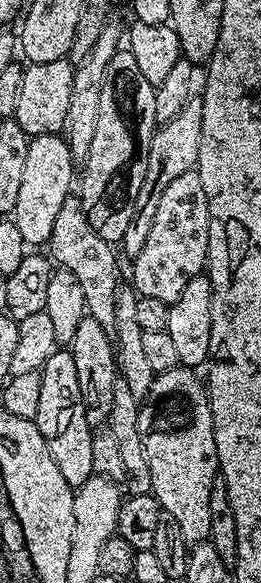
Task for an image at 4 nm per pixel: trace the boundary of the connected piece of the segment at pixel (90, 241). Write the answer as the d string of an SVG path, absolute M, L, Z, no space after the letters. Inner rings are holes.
M70 197L63 201L63 209L59 209L59 214L55 217L55 229L51 229L47 251L57 267L66 267L71 273L75 273L79 285L83 285L88 318L99 321L105 331L115 332L115 297L117 288L123 283L121 271L117 268L118 252L110 243L103 241L103 237L99 237L95 229L91 229L80 198Z

